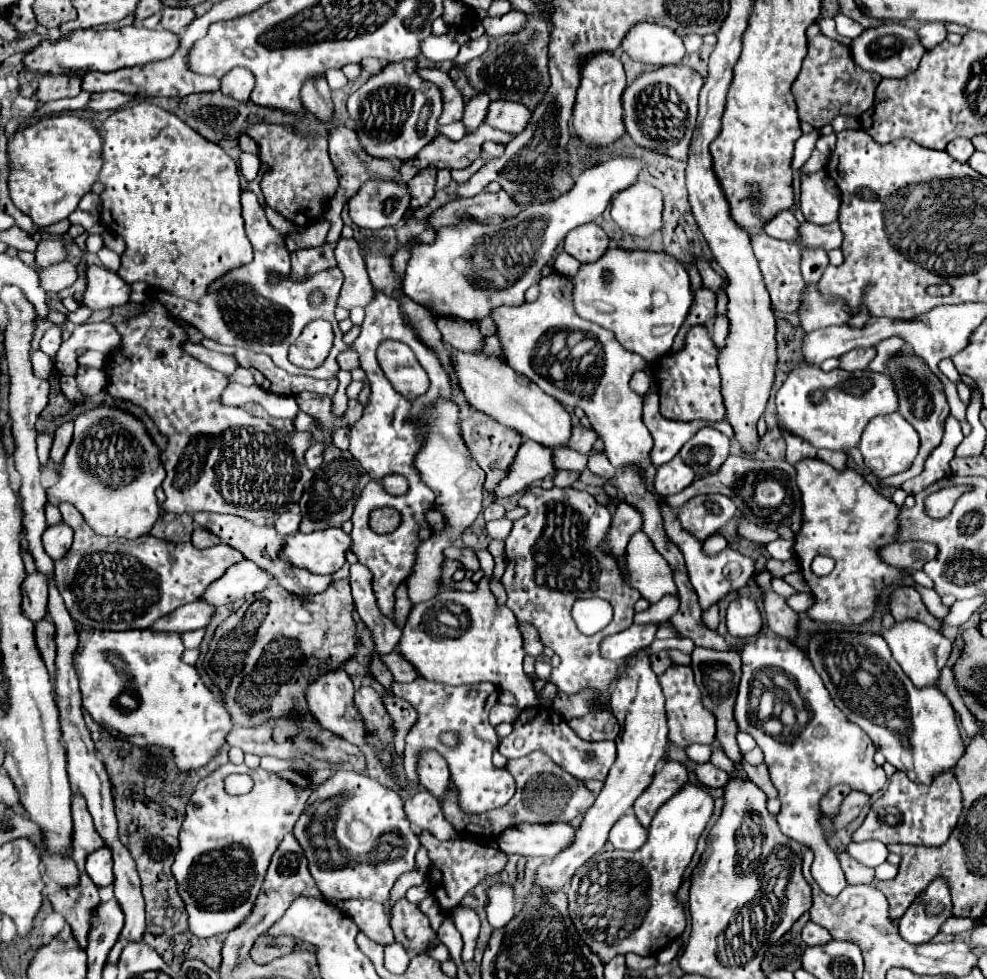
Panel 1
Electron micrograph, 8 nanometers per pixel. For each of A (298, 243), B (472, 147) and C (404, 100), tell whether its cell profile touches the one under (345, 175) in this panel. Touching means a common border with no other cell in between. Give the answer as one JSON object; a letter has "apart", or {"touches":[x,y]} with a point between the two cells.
{"A":{"touches":[329,228]},"B":{"touches":[398,172]},"C":{"touches":[368,153]}}

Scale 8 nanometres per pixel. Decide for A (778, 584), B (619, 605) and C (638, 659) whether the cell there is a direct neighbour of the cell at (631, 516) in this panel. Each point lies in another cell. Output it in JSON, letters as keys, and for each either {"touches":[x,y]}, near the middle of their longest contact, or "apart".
{"A":"apart","B":{"touches":[607,538]},"C":"apart"}

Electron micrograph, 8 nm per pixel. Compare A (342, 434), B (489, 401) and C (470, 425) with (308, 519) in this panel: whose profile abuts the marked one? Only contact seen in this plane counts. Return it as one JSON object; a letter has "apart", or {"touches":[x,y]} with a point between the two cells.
{"A":{"touches":[336,446]},"B":"apart","C":"apart"}

